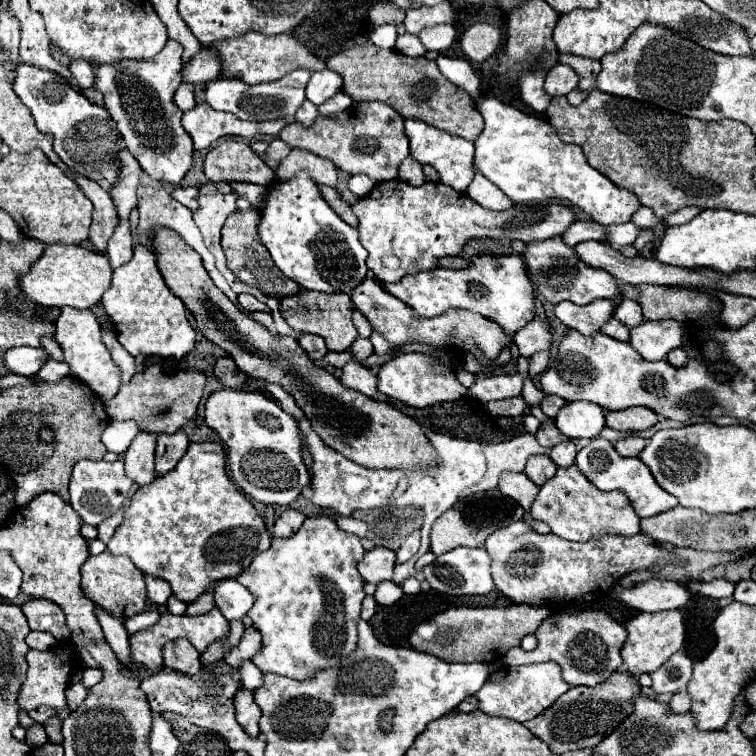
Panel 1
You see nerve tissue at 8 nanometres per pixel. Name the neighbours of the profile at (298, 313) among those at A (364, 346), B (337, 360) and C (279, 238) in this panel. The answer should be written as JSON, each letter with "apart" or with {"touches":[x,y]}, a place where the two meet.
{"A":{"touches":[352,341]},"B":{"touches":[338,351]},"C":{"touches":[326,292]}}

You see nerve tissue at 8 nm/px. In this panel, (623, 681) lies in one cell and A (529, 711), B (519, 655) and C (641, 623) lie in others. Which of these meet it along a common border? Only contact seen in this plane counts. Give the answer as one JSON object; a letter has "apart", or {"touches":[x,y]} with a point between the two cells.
{"A":{"touches":[548,707]},"B":{"touches":[596,683]},"C":{"touches":[628,673]}}

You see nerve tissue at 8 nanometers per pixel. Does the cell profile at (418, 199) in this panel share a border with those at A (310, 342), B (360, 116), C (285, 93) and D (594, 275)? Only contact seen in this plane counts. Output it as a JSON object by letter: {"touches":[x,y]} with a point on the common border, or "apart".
{"A":"apart","B":{"touches":[385,181]},"C":"apart","D":{"touches":[542,239]}}

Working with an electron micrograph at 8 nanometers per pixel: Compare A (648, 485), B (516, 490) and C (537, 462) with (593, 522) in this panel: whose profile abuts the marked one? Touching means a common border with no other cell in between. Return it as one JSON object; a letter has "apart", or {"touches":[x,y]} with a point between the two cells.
{"A":{"touches":[608,491]},"B":{"touches":[534,499]},"C":{"touches":[550,477]}}

